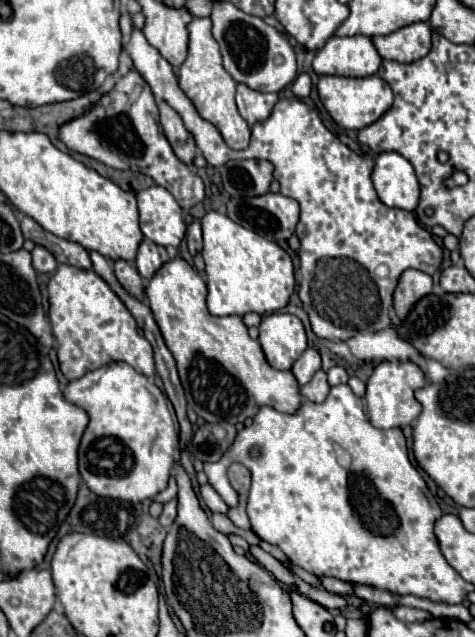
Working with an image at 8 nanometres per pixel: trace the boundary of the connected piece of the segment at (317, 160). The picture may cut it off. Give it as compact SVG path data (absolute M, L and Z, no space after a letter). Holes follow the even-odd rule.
M133 28L127 54L135 70L149 84L153 96L179 112L207 164L223 166L235 158L265 158L275 166L273 176L281 184L281 194L295 198L301 206L301 218L295 230L301 242L299 298L319 338L349 340L361 330L373 332L391 326L389 308L401 272L417 268L435 274L439 270L443 252L431 234L419 226L411 212L389 208L377 198L371 182L373 160L355 154L339 142L307 104L297 98L279 100L271 116L253 126L249 148L237 152L225 144L213 124L197 114L191 100L179 88L171 64L147 44L139 28ZM379 266L387 266L387 276L377 276Z

